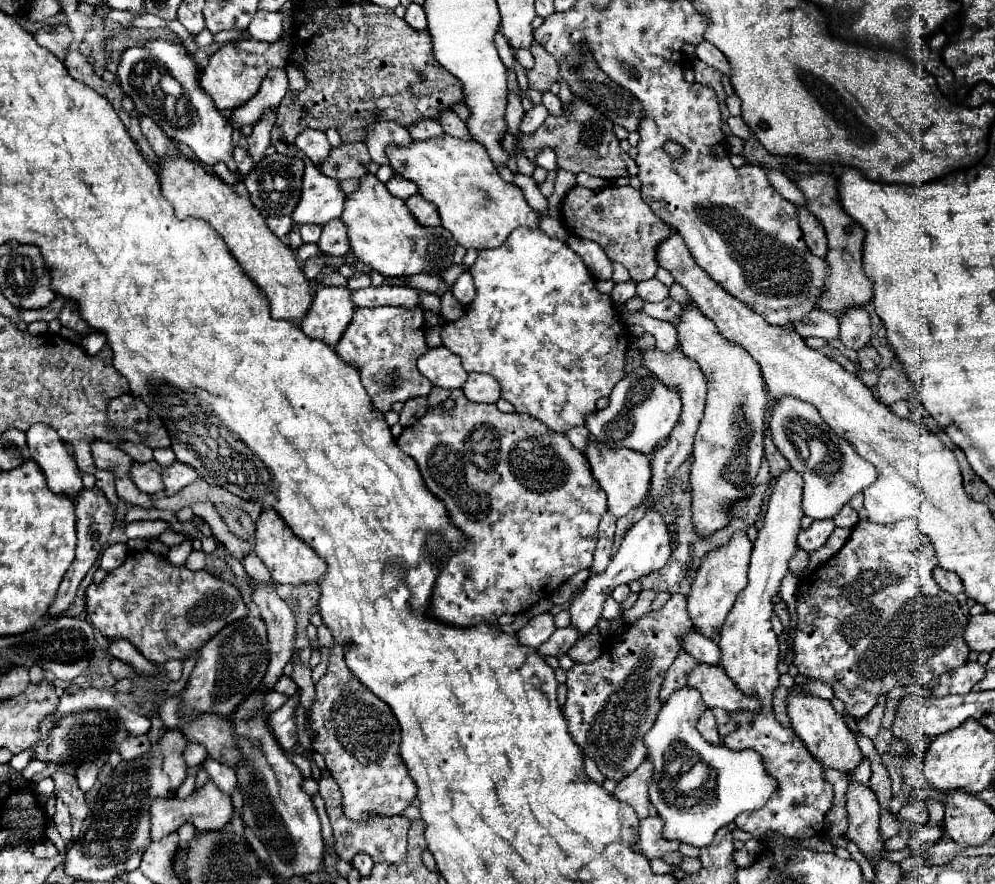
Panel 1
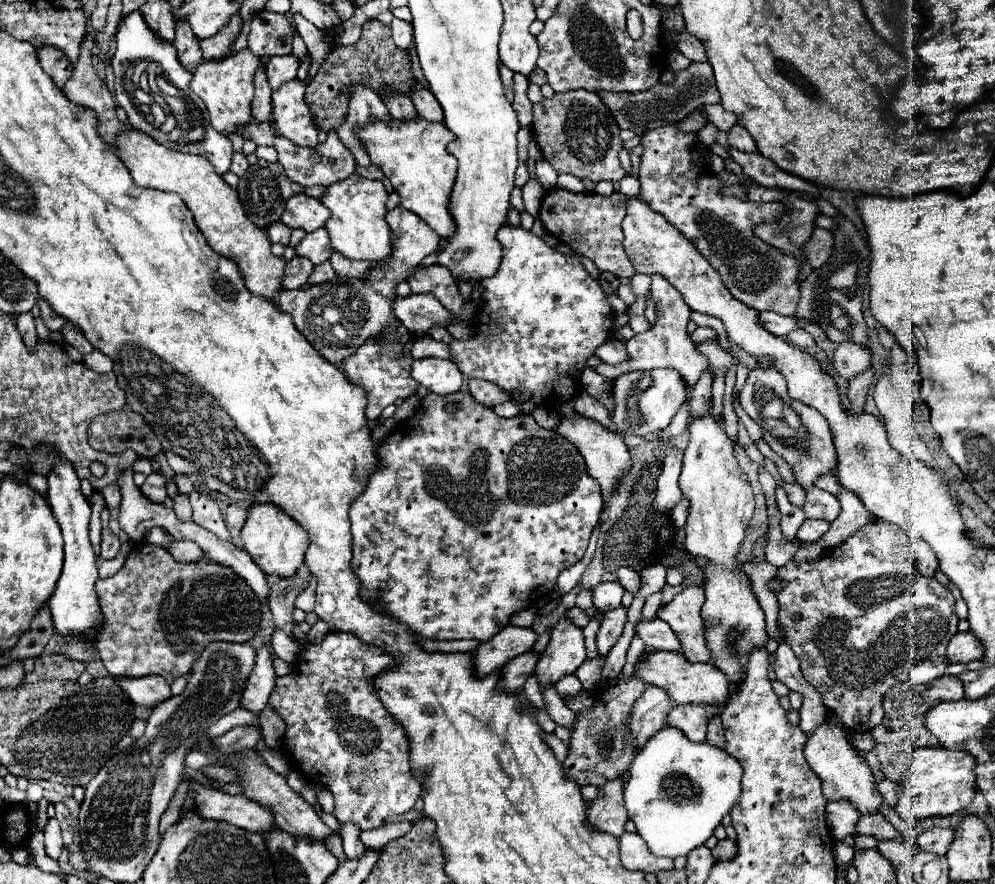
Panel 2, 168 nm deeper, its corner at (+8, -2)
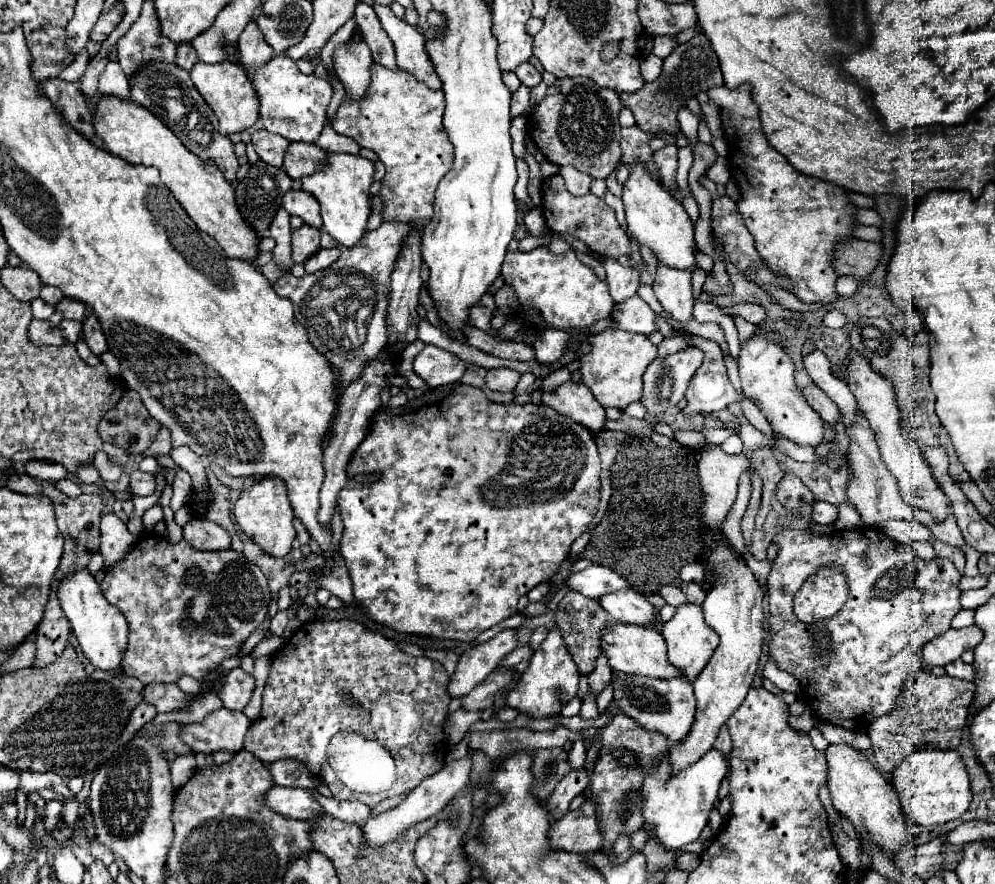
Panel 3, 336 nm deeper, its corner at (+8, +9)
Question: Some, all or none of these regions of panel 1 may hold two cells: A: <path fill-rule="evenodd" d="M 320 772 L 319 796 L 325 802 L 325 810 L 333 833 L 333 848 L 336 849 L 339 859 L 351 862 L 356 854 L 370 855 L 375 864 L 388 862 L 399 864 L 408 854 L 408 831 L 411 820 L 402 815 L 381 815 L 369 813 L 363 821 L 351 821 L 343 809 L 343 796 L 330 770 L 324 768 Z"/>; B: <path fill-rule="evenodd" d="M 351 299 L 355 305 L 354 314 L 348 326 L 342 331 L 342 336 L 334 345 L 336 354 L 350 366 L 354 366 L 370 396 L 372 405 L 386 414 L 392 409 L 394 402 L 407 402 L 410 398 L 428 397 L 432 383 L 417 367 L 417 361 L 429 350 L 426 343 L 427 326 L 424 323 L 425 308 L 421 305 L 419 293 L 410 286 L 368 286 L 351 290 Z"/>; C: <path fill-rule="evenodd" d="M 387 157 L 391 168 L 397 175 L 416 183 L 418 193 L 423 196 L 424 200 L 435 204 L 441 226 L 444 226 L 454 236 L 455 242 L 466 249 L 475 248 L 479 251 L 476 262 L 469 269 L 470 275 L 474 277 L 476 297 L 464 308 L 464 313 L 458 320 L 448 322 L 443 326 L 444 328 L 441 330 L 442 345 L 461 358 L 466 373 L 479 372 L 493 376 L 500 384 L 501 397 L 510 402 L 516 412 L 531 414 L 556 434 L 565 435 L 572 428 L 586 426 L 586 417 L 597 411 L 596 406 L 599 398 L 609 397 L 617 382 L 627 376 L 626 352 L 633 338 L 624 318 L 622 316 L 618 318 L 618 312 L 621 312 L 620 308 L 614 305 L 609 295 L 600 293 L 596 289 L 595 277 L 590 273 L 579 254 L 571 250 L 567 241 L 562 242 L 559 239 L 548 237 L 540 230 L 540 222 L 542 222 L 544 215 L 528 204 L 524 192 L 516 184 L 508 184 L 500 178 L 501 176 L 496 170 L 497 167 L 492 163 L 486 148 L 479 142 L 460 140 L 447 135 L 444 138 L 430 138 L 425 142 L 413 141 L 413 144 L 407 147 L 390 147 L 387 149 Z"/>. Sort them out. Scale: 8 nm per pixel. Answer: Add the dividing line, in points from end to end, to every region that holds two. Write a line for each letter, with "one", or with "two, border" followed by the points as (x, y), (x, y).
A: one
B: two, border (420, 305), (411, 308), (403, 305), (355, 307)
C: two, border (539, 230), (527, 226), (516, 227), (500, 245), (478, 250)

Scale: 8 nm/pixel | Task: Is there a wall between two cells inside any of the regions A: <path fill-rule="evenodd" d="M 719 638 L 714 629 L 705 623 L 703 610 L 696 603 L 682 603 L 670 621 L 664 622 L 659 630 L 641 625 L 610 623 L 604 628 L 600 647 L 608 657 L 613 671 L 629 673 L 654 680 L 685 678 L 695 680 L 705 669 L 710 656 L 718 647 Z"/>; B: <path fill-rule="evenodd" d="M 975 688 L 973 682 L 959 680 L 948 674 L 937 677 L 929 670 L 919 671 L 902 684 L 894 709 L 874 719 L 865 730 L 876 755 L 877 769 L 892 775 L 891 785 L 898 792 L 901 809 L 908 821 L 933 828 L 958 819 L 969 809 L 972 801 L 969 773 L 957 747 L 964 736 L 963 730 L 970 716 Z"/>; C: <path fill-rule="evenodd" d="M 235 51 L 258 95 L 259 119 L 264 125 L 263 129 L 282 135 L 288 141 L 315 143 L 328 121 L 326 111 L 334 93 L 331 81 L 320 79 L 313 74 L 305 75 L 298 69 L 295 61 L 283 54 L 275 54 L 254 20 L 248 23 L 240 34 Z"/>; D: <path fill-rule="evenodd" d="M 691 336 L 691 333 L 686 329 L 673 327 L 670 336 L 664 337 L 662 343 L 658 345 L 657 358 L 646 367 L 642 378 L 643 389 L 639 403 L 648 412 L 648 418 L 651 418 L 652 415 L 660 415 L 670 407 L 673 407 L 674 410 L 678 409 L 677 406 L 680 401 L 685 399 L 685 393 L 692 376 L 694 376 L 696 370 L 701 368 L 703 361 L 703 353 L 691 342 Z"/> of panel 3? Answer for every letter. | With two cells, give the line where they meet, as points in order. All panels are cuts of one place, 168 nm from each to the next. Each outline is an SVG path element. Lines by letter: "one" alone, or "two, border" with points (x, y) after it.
A: two, border (659, 630), (665, 641), (667, 659), (679, 668), (685, 677)
B: two, border (956, 749), (952, 747), (945, 749), (933, 747), (915, 749), (893, 770), (892, 774)
C: two, border (275, 54), (265, 64), (258, 68), (247, 70)
D: two, border (694, 346), (673, 352), (668, 356), (657, 357)

